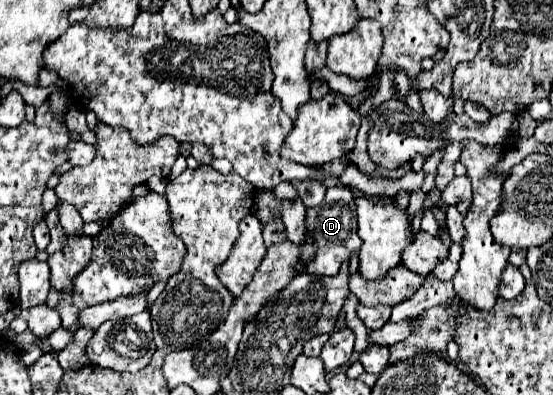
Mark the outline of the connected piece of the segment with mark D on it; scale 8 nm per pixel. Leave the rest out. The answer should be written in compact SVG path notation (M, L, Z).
M328 187L326 197L320 205L306 209L306 227L310 237L316 243L316 255L306 265L306 271L312 275L336 275L340 265L352 257L352 249L360 247L360 237L356 235L356 229L352 233L352 227L356 227L356 211L354 211L354 197L350 191L342 187Z

